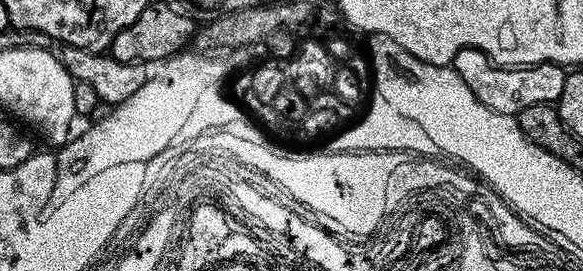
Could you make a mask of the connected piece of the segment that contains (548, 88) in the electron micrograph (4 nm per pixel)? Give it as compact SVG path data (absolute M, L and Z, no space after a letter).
M464 48L455 54L453 69L467 82L470 97L479 98L483 106L511 117L527 106L553 104L563 94L566 69L559 64L531 64L528 66L502 66L493 63L478 48Z

